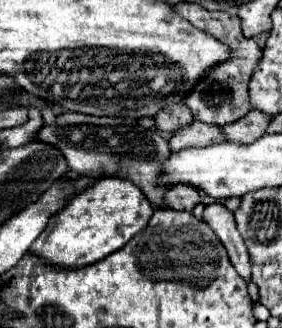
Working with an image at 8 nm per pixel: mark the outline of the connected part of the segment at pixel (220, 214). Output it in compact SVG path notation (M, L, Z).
M220 202L208 204L204 210L204 220L212 226L212 230L216 232L216 236L220 238L220 242L224 244L224 248L228 250L230 262L236 268L236 272L250 282L250 260L248 260L248 252L246 252L246 244L234 224L234 214Z

